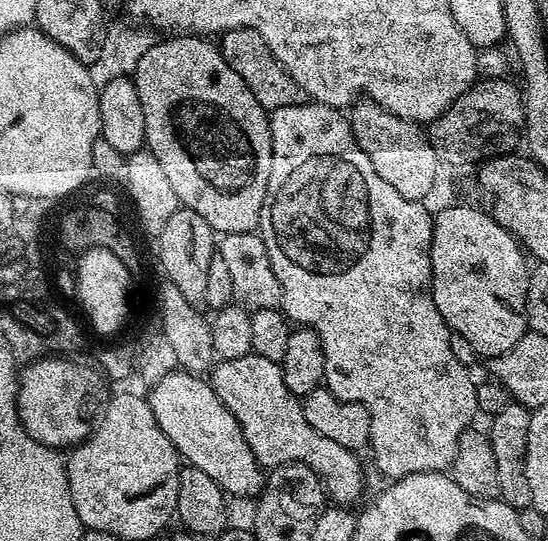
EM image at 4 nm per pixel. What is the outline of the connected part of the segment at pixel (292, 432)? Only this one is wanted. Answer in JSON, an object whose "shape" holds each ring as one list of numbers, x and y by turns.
{"shape":[[249,352,243,357,220,360,210,370,209,380,215,388,217,399,229,407,233,419,245,435,245,443,253,451,260,466,268,470,279,465,304,465,313,470,322,481,324,490,336,506,351,505,363,493,363,465,350,449,325,439,313,427,303,414,300,398,285,387,285,375,280,362,265,359,261,355]]}

